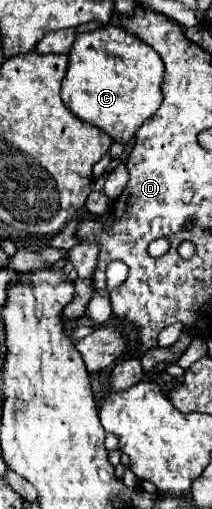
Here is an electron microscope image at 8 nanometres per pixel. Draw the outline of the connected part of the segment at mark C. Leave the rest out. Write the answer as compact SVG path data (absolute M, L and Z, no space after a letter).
M108 24L76 36L62 80L62 102L80 120L102 128L112 140L126 144L160 108L162 76L164 64L154 48L124 28Z

